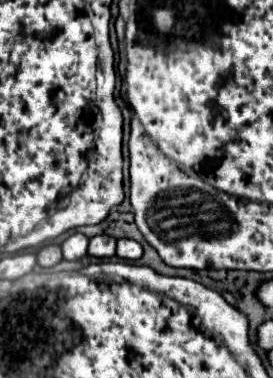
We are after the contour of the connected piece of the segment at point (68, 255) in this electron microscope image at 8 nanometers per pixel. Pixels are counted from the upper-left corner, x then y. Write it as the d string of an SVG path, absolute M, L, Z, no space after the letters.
M74 233L62 243L62 253L64 253L64 259L68 261L84 257L86 249L88 249L88 237L84 233Z

